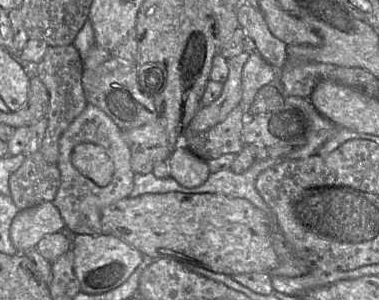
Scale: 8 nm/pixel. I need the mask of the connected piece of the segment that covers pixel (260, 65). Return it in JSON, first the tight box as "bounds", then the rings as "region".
{"bounds":[240,52,278,116],"region":[[[257,52],[251,53],[242,72],[243,96],[240,103],[243,111],[249,116],[249,109],[258,91],[269,84],[275,83],[278,70]]]}

